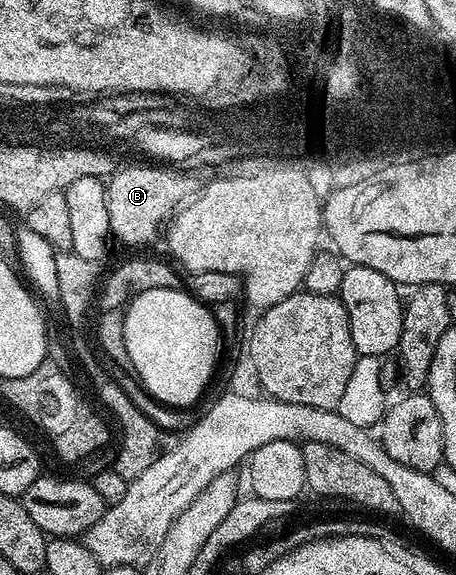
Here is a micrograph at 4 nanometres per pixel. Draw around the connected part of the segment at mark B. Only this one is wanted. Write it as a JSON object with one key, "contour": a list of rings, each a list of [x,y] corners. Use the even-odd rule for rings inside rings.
{"contour":[[[135,164],[132,168],[123,166],[105,185],[111,232],[114,239],[123,244],[147,244],[158,236],[160,239],[161,229],[172,213],[196,191],[189,177],[179,172],[166,172],[163,168],[150,168],[147,164]]]}

